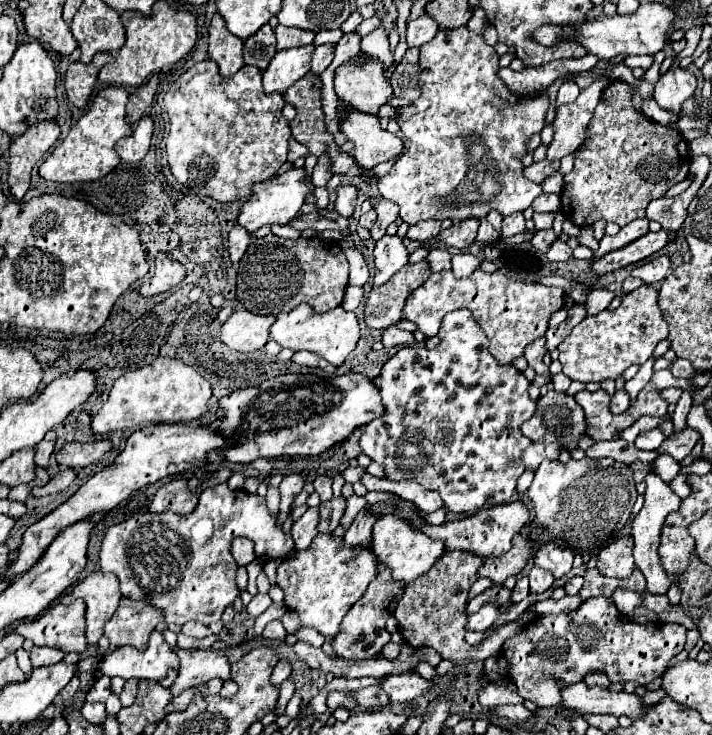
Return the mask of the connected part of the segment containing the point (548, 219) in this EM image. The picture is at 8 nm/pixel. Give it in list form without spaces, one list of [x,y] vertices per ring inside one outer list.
[[[534,213],[532,221],[534,221],[534,227],[538,231],[540,229],[550,229],[552,227],[552,221],[554,221],[554,215],[552,213]]]

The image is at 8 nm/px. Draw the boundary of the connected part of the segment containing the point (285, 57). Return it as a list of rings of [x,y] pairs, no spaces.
[[[314,45],[278,51],[264,71],[264,91],[266,93],[286,93],[290,85],[302,79],[310,71],[310,59]]]

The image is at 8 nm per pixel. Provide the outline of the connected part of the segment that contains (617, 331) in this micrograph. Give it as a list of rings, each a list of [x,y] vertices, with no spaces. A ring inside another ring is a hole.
[[[640,285],[628,293],[616,311],[602,311],[588,315],[572,333],[558,345],[562,373],[572,381],[604,381],[620,377],[630,365],[642,365],[654,351],[656,343],[668,337],[668,323],[658,307],[658,289],[654,285]]]

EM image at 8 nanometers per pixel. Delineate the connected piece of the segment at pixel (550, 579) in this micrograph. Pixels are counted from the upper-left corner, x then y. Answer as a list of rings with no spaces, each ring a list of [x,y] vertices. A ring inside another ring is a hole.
[[[532,567],[530,573],[528,573],[528,577],[530,577],[530,591],[536,593],[536,595],[548,591],[554,585],[554,581],[556,581],[550,571],[540,569],[540,567]]]

